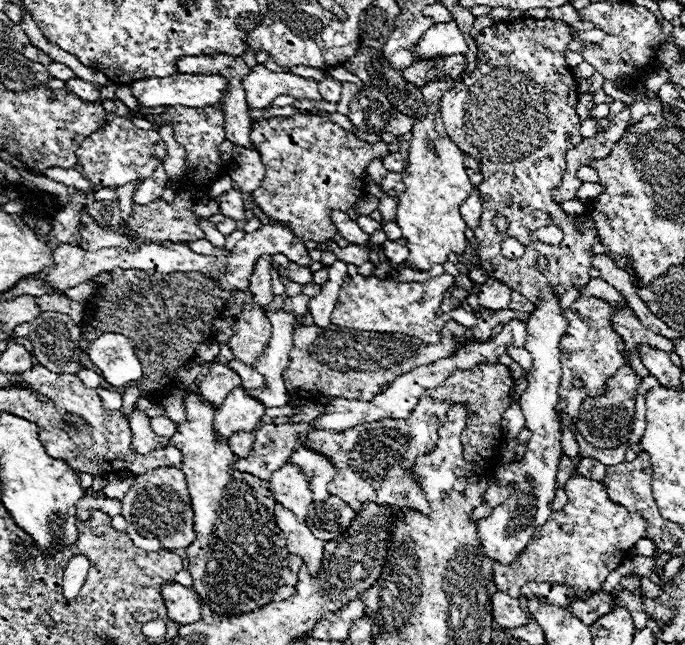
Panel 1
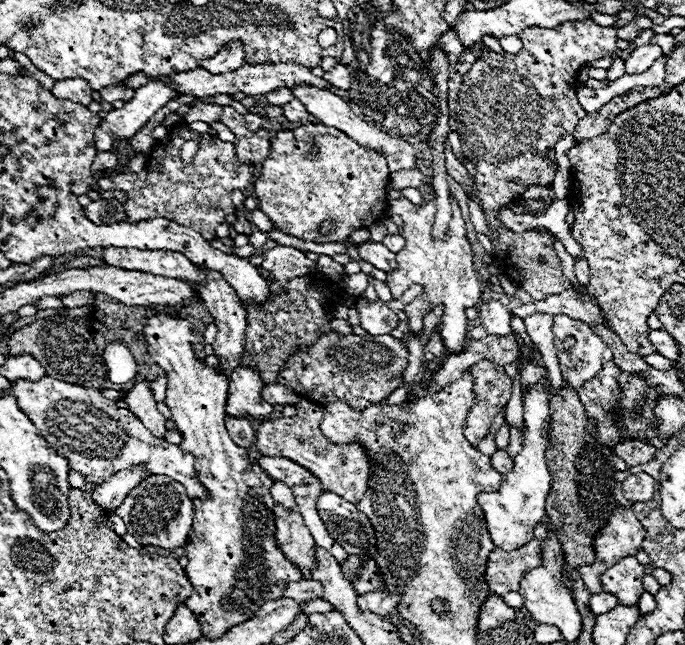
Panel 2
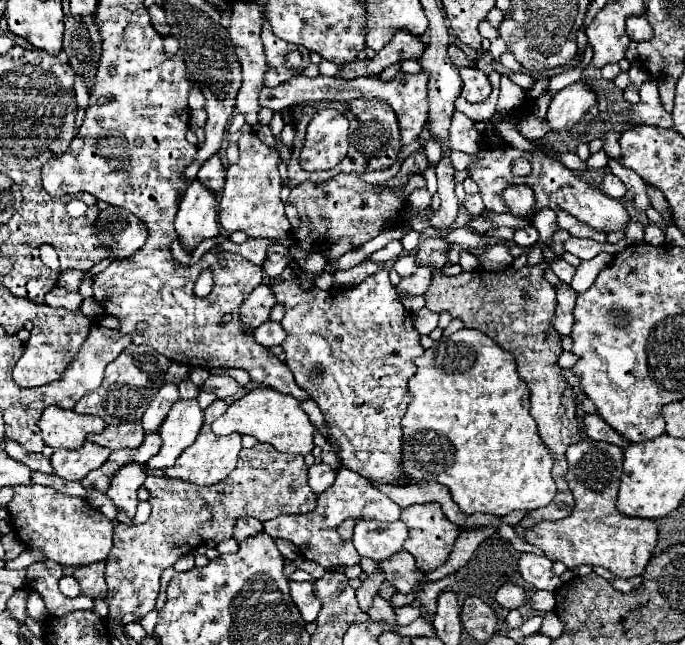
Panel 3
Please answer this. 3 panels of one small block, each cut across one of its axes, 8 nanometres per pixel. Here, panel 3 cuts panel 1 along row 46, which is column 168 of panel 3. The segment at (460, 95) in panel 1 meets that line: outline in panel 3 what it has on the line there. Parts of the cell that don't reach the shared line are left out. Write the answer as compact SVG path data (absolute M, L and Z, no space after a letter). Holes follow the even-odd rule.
M262 442L250 450L242 450L238 466L226 480L214 486L196 486L192 482L154 474L148 474L144 486L150 492L150 518L138 525L139 528L119 524L114 529L114 546L106 560L106 602L110 606L108 616L112 618L126 614L146 616L156 604L162 572L180 558L180 552L194 550L206 540L218 544L232 538L238 518L254 516L266 522L280 514L308 514L316 508L316 494L308 486L304 458L280 454L272 444Z

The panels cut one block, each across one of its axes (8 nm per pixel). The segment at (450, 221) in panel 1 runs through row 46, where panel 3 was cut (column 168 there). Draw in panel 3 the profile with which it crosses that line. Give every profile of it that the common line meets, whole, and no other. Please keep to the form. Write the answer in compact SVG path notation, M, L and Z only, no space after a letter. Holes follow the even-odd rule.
M216 400L214 404L210 404L208 408L204 410L204 426L196 438L196 442L192 446L188 446L180 456L178 460L174 462L174 466L166 468L164 470L164 476L168 478L180 478L180 480L188 480L188 482L194 482L198 486L210 486L210 484L216 484L220 480L224 480L234 468L236 468L236 462L238 462L238 452L242 450L242 444L240 444L240 434L228 434L228 436L216 436L212 434L210 430L210 424L222 416L226 412L228 404L224 400Z

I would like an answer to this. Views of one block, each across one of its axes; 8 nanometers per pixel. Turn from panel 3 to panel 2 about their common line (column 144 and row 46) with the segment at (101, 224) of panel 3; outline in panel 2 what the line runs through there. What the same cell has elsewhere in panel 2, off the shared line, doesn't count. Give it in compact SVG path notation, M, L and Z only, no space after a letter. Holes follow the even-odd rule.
M232 42L232 44L228 44L224 50L220 50L214 58L202 60L202 62L200 62L200 68L208 70L208 72L224 74L224 72L236 72L238 68L242 68L242 64L244 64L242 44Z

